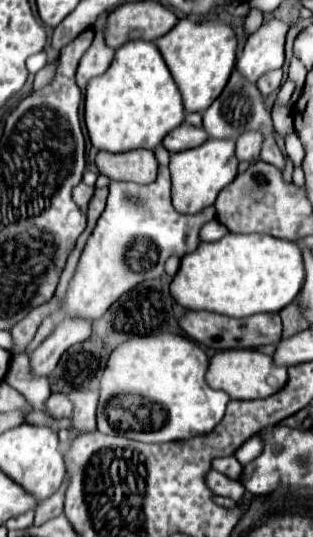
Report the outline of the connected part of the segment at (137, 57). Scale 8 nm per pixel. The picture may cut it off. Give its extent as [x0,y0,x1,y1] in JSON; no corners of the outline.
[85,41,185,153]

